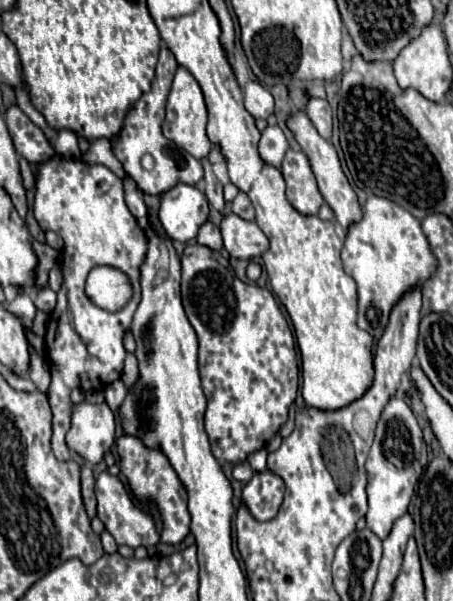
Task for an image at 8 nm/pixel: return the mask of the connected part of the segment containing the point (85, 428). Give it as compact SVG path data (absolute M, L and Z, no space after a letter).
M81 401L71 407L71 429L67 447L77 451L85 461L99 463L115 441L115 415L103 405Z

